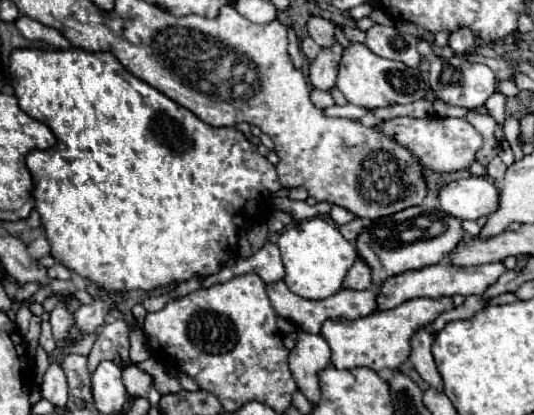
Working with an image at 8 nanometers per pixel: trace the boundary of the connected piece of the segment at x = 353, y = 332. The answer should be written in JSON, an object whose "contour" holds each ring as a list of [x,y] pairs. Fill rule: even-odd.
{"contour":[[[415,298],[415,300],[407,300],[399,304],[397,308],[377,312],[359,320],[327,320],[321,328],[321,336],[327,340],[331,348],[331,362],[337,370],[345,370],[345,368],[353,370],[359,366],[371,368],[375,372],[383,368],[397,370],[409,358],[411,336],[419,328],[431,324],[441,312],[447,312],[453,308],[455,304],[451,298],[439,298],[439,300]]]}

